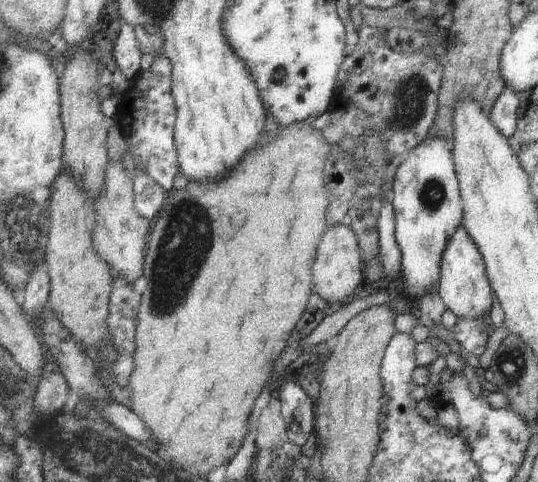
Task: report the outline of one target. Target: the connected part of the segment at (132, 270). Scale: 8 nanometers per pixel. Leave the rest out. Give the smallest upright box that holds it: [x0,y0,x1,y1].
[94,160,152,284]

